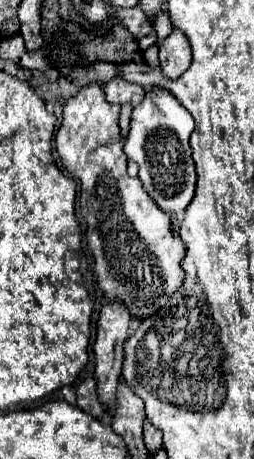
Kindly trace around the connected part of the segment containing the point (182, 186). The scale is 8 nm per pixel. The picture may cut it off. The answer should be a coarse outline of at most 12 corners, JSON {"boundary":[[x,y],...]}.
{"boundary":[[166,88],[134,108],[124,152],[182,214],[196,190],[190,112]]}

